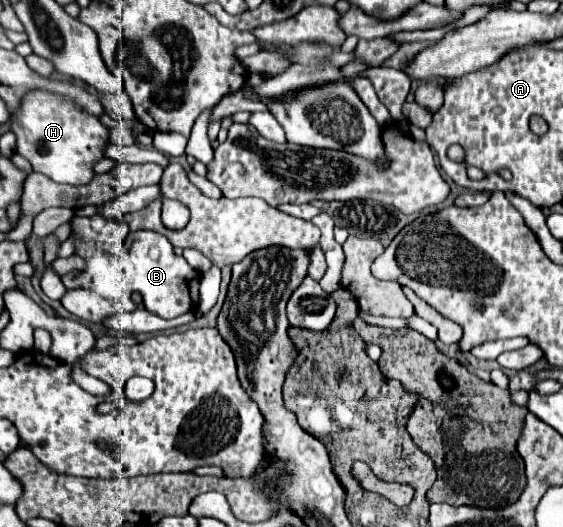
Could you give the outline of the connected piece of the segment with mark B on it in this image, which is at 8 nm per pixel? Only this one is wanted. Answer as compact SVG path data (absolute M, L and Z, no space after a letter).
M153 231L135 233L129 257L111 257L99 253L87 259L87 273L91 275L89 289L111 299L123 311L135 309L133 293L141 295L147 311L163 319L179 317L187 313L191 305L199 303L199 273L191 269L183 257L173 253L167 237Z

